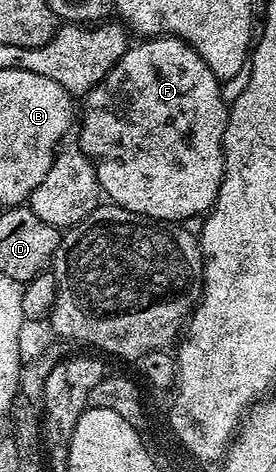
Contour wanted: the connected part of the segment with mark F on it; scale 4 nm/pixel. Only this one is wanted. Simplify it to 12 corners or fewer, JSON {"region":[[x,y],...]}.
{"region":[[188,42],[128,45],[77,145],[124,212],[181,224],[229,113]]}

